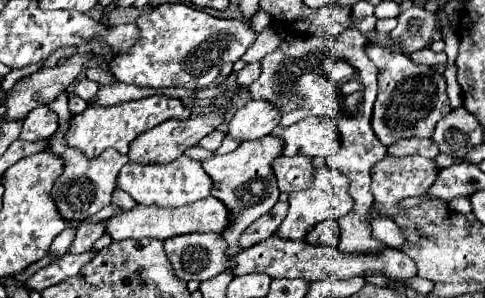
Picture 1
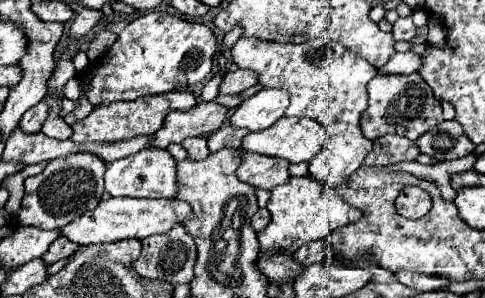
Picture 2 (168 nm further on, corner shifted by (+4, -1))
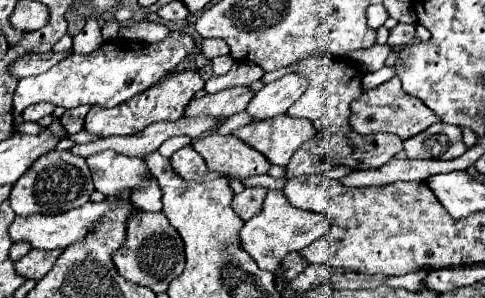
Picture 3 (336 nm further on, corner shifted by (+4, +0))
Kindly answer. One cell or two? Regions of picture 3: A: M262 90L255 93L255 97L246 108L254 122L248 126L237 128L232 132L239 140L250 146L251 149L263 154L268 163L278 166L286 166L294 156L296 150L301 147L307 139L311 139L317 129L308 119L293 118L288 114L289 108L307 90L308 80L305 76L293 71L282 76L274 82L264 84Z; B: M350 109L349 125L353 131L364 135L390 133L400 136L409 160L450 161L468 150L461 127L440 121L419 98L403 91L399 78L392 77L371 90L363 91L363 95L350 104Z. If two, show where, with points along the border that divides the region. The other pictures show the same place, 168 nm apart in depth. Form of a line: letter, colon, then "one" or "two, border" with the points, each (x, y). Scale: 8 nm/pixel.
A: two, border (287, 113), (278, 113), (269, 118), (254, 121)
B: two, border (440, 121), (433, 123), (411, 137), (407, 137), (403, 141)

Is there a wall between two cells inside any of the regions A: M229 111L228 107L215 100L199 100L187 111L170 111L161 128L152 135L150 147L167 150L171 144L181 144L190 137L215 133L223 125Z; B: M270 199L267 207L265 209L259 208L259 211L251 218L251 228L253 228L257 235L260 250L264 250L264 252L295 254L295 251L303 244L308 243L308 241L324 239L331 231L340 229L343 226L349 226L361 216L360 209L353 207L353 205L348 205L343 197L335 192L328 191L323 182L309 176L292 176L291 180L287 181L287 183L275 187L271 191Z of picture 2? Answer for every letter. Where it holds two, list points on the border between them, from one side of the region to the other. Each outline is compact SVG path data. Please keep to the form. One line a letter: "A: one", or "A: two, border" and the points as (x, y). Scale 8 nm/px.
A: one
B: two, border (266, 207), (270, 213), (270, 221), (255, 233)

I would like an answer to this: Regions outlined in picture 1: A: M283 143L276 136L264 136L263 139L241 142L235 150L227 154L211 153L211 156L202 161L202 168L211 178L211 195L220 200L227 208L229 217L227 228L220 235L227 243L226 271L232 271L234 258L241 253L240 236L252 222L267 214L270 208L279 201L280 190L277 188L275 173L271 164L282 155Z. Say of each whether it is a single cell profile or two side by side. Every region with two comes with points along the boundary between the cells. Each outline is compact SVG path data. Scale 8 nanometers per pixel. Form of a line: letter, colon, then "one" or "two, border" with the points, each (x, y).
A: one

